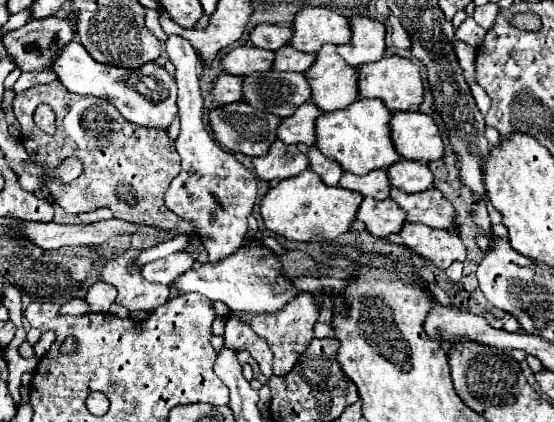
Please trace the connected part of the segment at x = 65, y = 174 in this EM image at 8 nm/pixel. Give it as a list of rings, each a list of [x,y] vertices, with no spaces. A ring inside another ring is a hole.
[[[75,156],[65,158],[57,170],[47,170],[47,174],[51,174],[51,176],[59,176],[65,184],[71,182],[71,180],[75,180],[81,172],[83,172],[83,164],[81,164],[81,160],[75,158]]]

